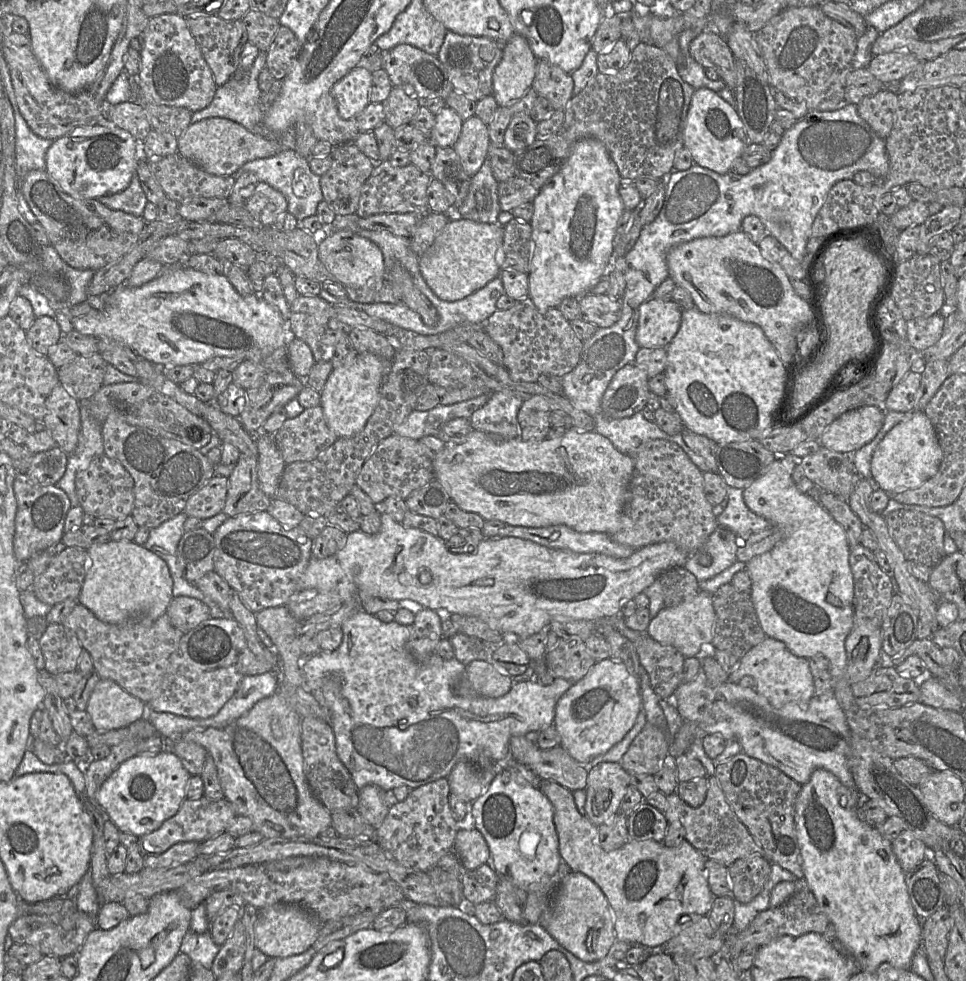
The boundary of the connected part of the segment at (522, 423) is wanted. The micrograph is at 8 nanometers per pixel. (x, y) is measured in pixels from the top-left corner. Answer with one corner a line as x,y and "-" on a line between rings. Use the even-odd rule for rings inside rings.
532,396
523,401
518,411
520,438
528,442
540,442
547,438
551,428
551,408
542,396

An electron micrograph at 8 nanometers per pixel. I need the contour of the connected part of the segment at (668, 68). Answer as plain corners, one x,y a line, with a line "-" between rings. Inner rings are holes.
640,42
632,49
630,61
623,69
615,73
599,72
580,93
573,95
565,108
564,123
557,133
546,139
536,139
530,146
513,152
514,177
523,178
540,190
562,168
572,147
586,138
595,138
605,145
622,179
668,177
674,170
676,153
684,147
684,128
694,91
695,88
680,77
677,62
663,49

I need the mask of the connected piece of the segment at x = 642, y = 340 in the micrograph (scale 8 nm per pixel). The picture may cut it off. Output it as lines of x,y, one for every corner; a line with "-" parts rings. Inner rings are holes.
650,297
639,307
639,321
636,331
636,341
639,347
643,348
667,348
682,321
683,309
673,299
663,301
655,297

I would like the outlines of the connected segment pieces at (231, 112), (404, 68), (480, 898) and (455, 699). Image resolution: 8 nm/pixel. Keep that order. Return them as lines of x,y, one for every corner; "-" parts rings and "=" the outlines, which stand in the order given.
260,51
251,68
241,77
241,79
236,80
231,78
223,86
217,87
210,104
205,108
192,113
191,123
213,117
226,118
241,124
253,134
262,137
279,138
283,145
283,150
295,150
296,138
294,127
282,134
275,134
264,123
265,108
262,103
262,91
258,86
258,76
261,70
266,67
266,55
267,52
=
399,44
380,53
383,53
382,68
388,73
392,85
412,85
419,99
440,97
446,100
454,90
438,56
409,44
=
485,863
474,870
467,870
463,875
463,894
473,905
483,902
495,902
499,874
=
358,611
342,623
341,629
339,647
333,651
320,650
304,659
301,670
304,686
311,693
321,692
323,683
330,676
341,680
337,697
334,701
327,701
330,726
335,736
337,755
358,789
374,784
386,792
399,786
412,790
440,778
448,778
459,761
472,762
480,756
491,757
494,761
512,759
510,738
552,725
558,700
575,684
563,678
555,678
550,685
528,680
514,683
508,693
498,698
482,697
470,690
466,666
455,657
444,659
434,653
420,662
409,653
406,643
413,624
401,625
395,620
384,623
374,615

